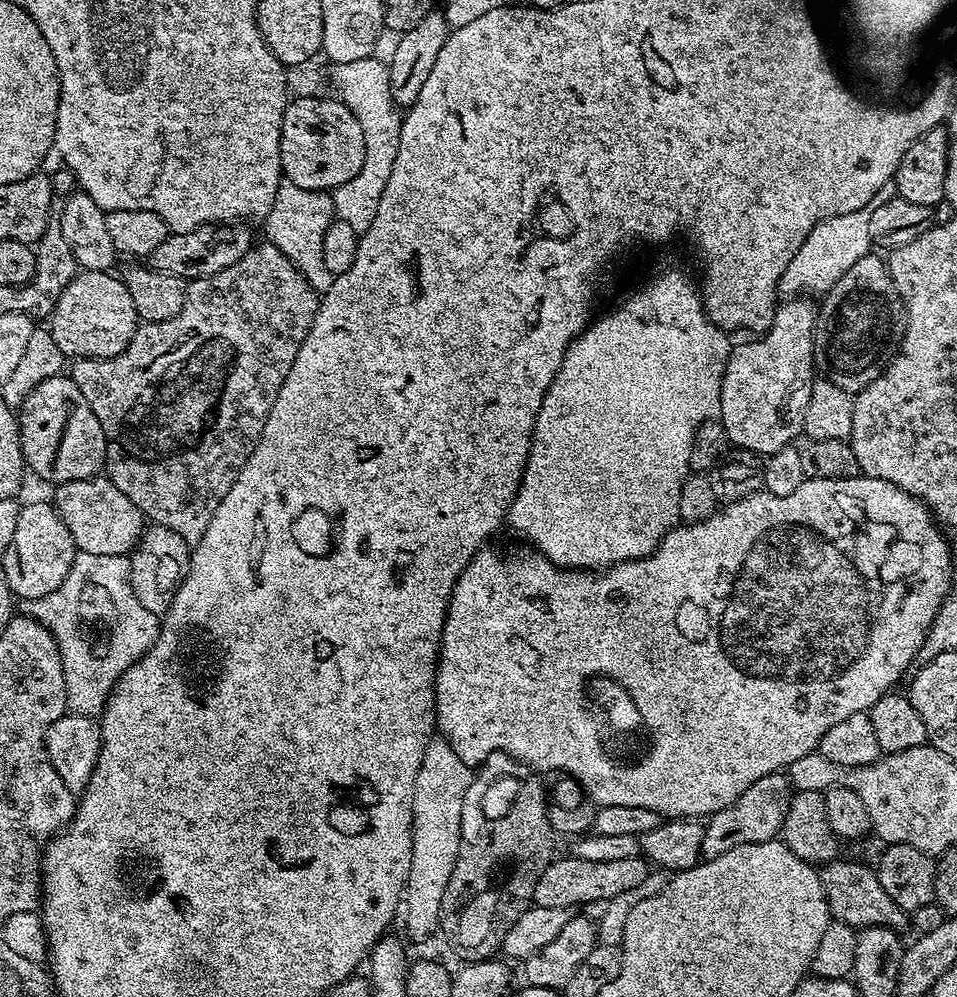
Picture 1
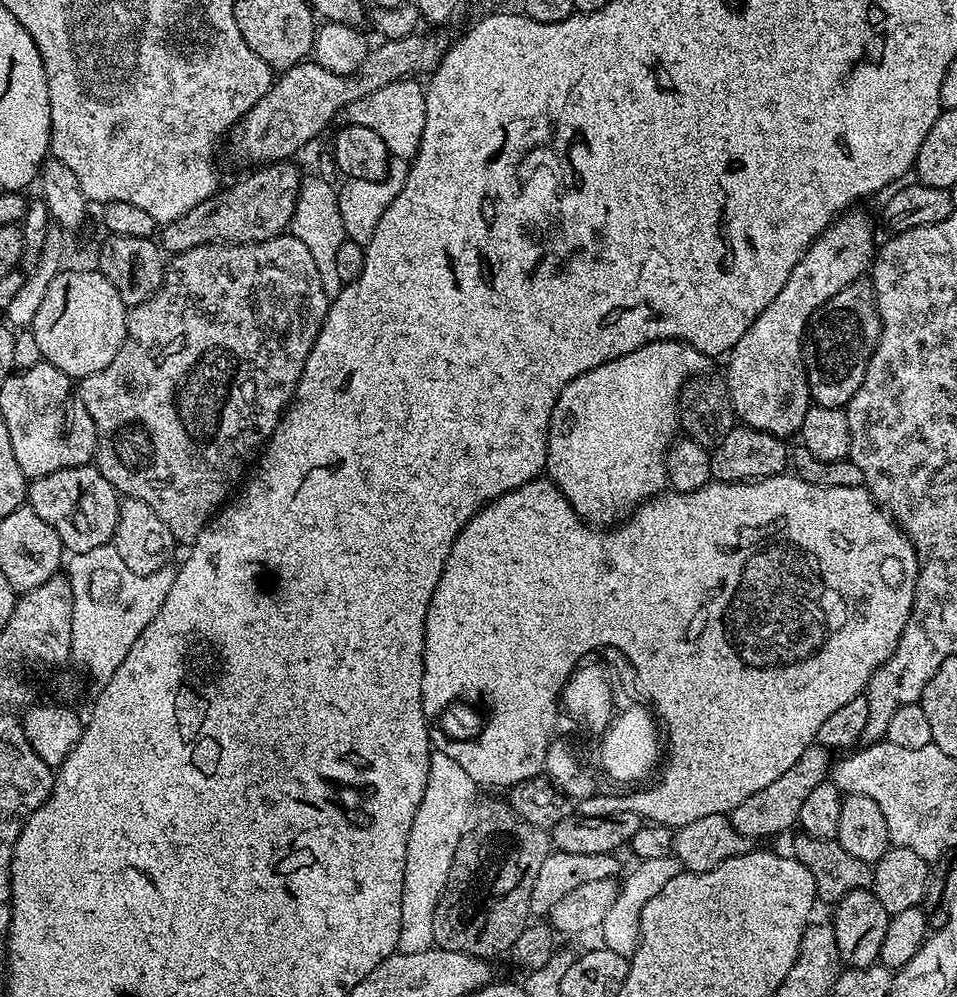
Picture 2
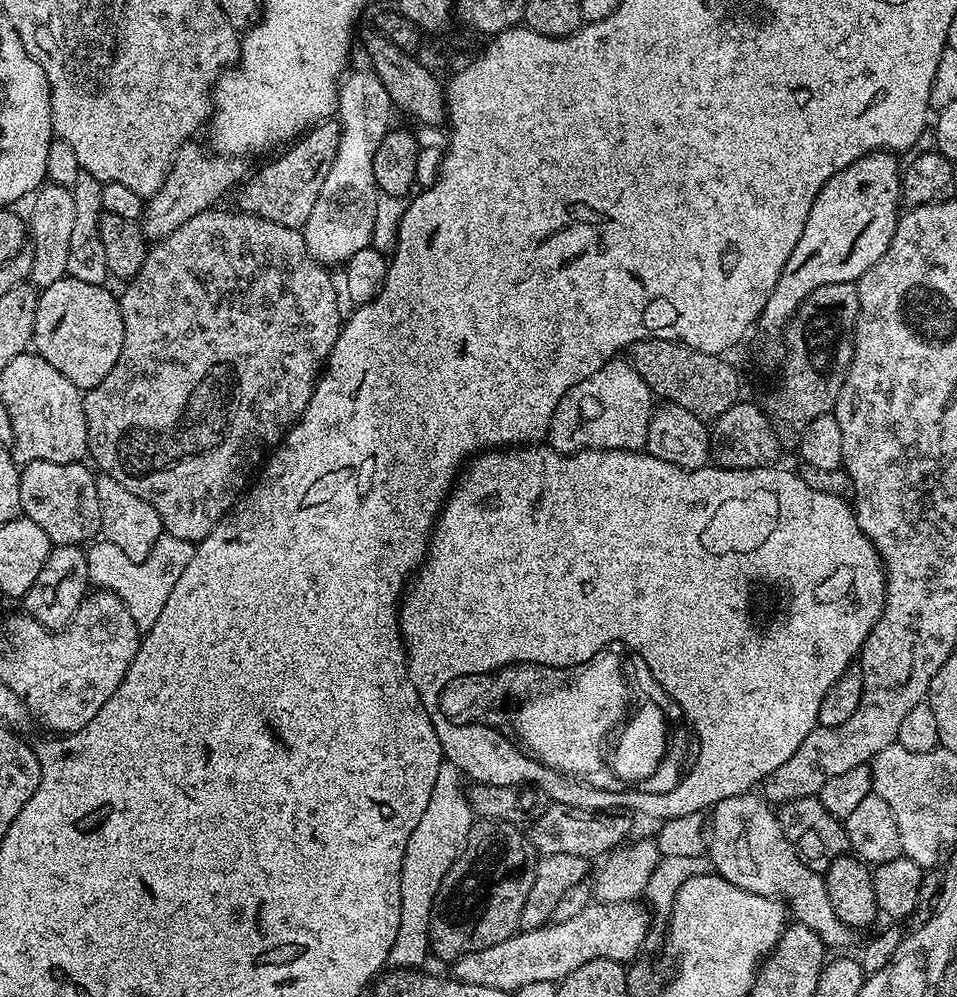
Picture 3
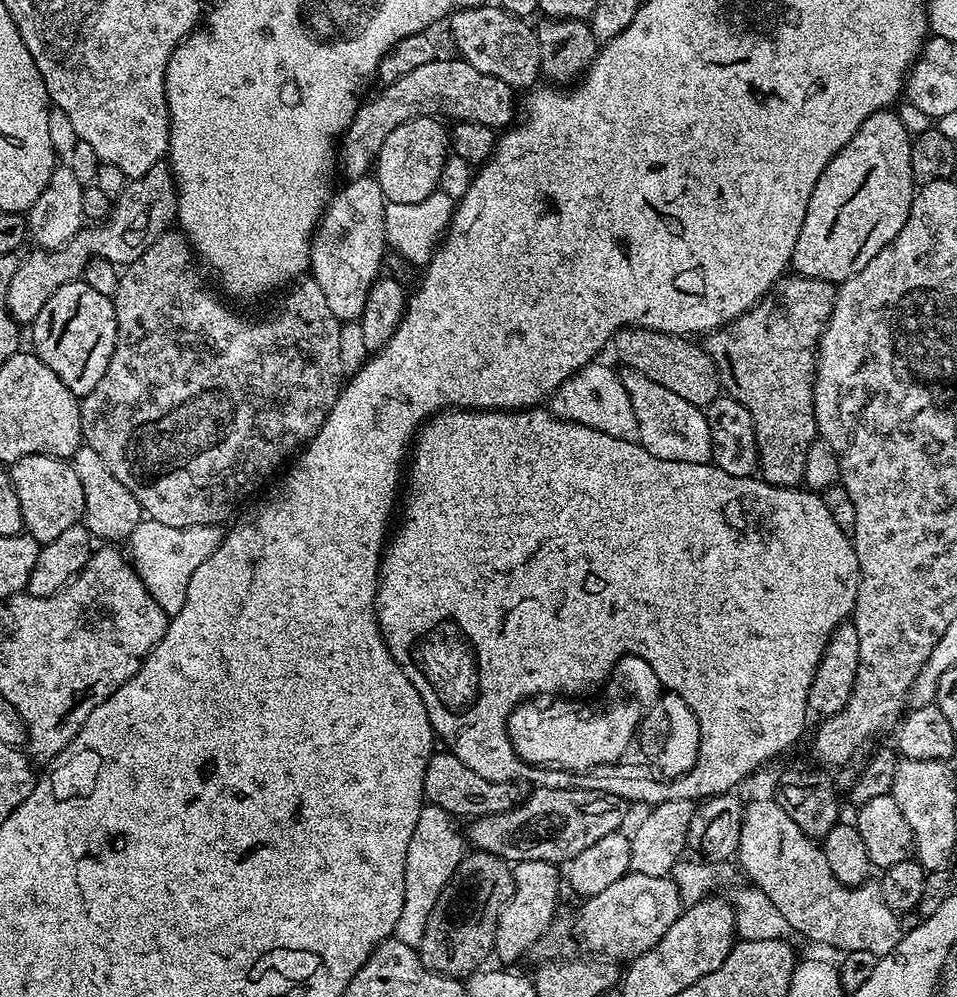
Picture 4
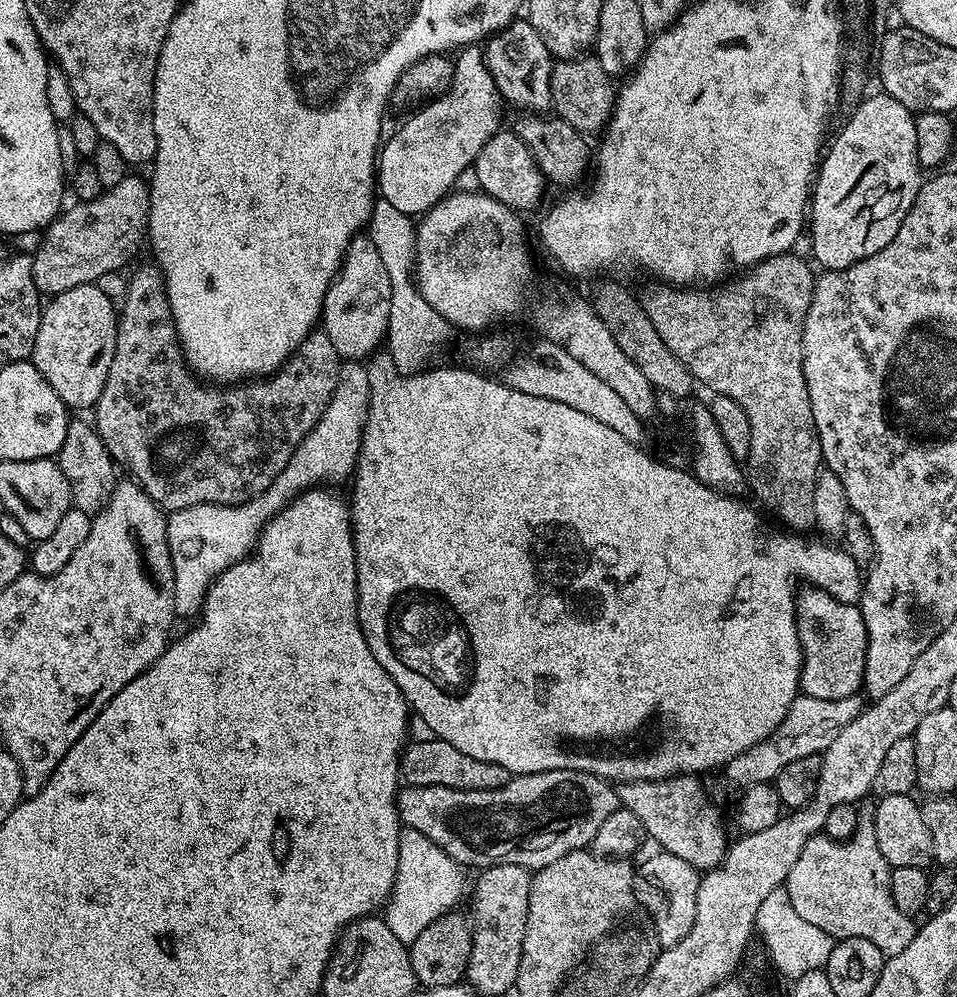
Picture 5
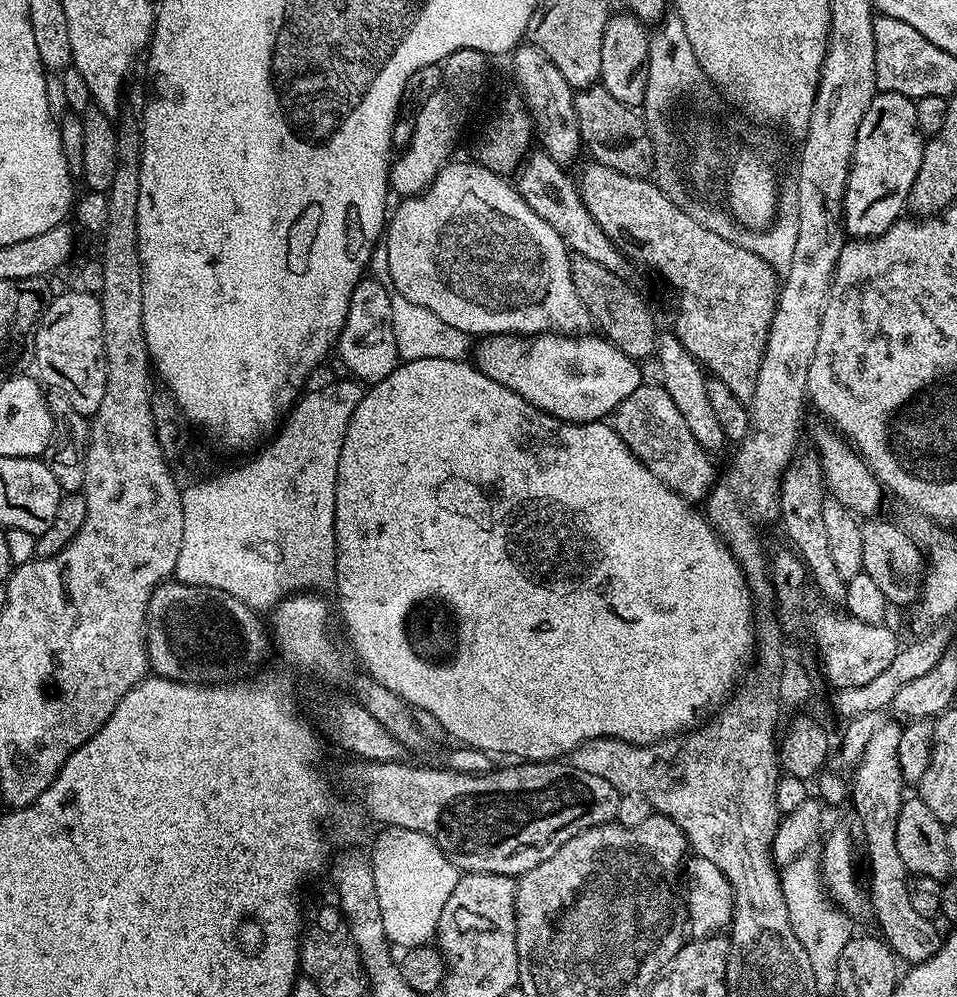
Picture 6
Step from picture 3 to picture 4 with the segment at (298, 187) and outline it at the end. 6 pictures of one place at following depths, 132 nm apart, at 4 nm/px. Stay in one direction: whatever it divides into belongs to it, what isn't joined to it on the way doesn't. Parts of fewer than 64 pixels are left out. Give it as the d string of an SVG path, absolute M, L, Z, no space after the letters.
M437 58L426 62L426 66L410 70L410 74L402 74L398 82L383 85L372 101L369 99L361 103L338 144L338 164L348 180L369 175L387 136L419 116L453 116L453 121L481 123L493 130L507 129L517 119L518 96L510 85L502 82L502 78L494 78L494 74L482 74L482 70L474 70L474 66L470 66L470 62L463 58L455 59Z

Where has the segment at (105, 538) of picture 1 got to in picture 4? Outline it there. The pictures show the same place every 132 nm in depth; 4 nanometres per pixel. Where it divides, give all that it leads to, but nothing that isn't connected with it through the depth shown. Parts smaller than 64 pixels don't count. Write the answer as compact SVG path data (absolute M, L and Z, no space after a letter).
M27 456L11 461L10 471L14 490L18 490L25 529L40 545L54 542L58 534L83 521L82 482L78 482L78 474L74 474L67 459L58 456Z

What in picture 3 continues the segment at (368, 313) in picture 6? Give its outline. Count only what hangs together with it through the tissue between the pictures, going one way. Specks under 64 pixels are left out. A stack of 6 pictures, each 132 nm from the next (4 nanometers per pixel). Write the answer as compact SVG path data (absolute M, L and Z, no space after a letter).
M349 71L341 79L338 93L338 123L340 125L340 142L334 166L322 182L322 191L310 218L303 226L304 241L310 254L318 263L325 266L343 265L358 250L369 247L374 234L376 201L378 189L374 178L374 157L382 138L393 127L392 112L394 105L386 86L378 82L376 73Z

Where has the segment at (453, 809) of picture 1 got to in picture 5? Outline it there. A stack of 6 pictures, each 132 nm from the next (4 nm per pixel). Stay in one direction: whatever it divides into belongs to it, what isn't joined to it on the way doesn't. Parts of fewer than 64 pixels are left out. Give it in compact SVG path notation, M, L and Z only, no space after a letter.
M401 827L398 838L398 874L394 878L392 893L388 896L388 902L382 912L382 919L388 923L392 933L406 945L412 945L414 938L430 926L430 922L437 920L439 916L444 916L457 907L460 895L464 892L464 872L465 869L442 846L430 842L426 834L418 834L418 830Z

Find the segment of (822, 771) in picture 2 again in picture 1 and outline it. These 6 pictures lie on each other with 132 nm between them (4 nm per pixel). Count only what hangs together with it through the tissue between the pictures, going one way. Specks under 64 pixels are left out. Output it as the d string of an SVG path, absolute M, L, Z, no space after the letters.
M783 771L766 774L766 778L758 778L746 794L742 794L730 806L718 810L713 816L707 817L704 824L701 857L711 858L718 854L726 854L726 850L734 850L741 846L764 846L767 840L781 835L786 810L794 795L791 780Z

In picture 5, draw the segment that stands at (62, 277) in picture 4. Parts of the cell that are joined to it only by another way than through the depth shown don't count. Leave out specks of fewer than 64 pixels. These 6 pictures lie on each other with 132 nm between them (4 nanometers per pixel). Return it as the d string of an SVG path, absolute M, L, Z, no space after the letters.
M129 174L118 182L118 186L104 189L98 198L73 203L73 208L65 207L43 229L40 245L32 256L32 277L36 289L51 298L59 292L74 290L74 286L95 284L103 275L126 269L140 243L146 240L150 214L148 186L149 181L145 177L143 180Z

